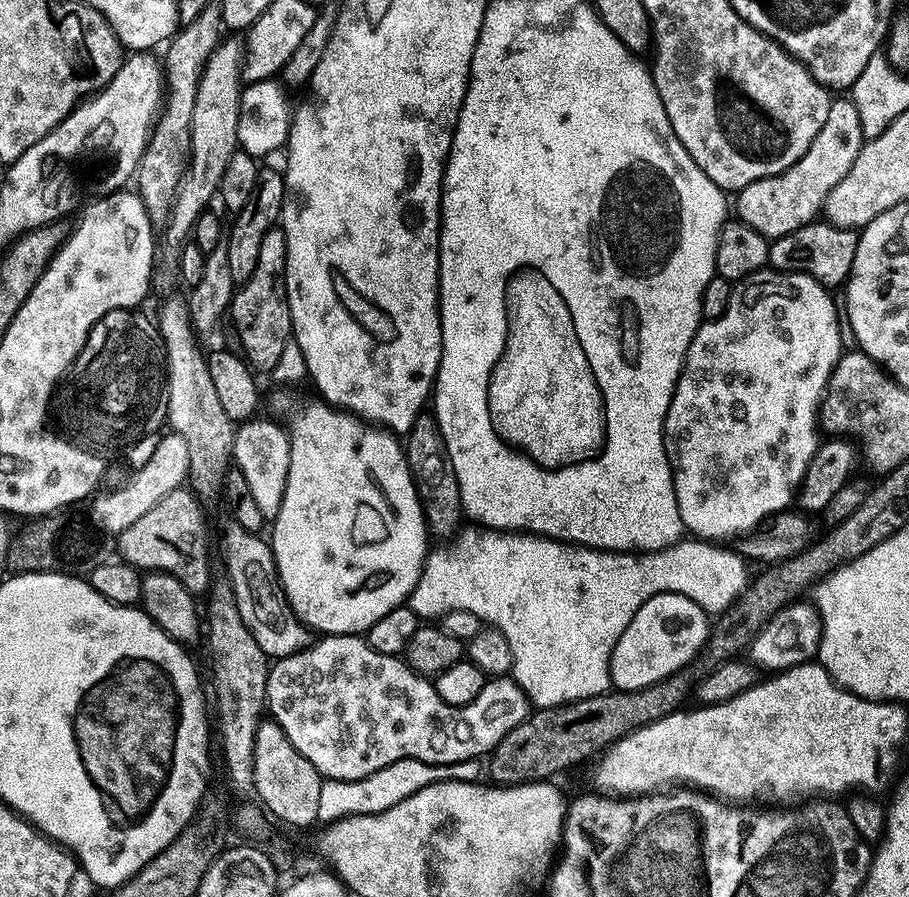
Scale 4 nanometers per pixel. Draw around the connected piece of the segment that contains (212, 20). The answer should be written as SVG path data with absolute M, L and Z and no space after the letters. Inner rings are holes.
M209 6L194 18L194 22L183 25L171 40L167 41L162 55L162 75L166 85L166 95L148 137L148 145L140 155L134 168L135 187L144 199L146 214L150 214L153 225L168 223L172 209L172 199L182 174L188 169L190 150L190 126L194 118L194 98L198 94L198 82L210 54L221 43L222 25L219 7Z

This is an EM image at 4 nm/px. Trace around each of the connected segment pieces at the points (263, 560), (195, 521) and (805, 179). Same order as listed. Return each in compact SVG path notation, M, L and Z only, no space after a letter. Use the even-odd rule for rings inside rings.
M225 518L221 522L220 532L224 535L220 552L224 555L224 568L228 571L226 579L234 590L238 614L242 614L246 630L254 634L254 642L262 646L269 658L289 656L307 648L313 643L313 633L292 613L284 596L284 587L281 586L280 575L276 572L271 543L265 537L263 540L263 535L242 530L242 526L238 526L238 522L231 518Z
M185 486L178 490L170 490L170 494L166 494L166 498L162 498L162 502L158 502L158 506L154 506L154 510L142 514L142 518L138 518L138 522L133 522L132 525L126 526L126 530L119 532L119 559L145 573L165 572L170 574L174 578L178 578L178 582L182 582L182 586L186 586L186 590L190 593L207 593L208 589L212 587L214 573L212 573L212 556L208 553L208 524L204 521L203 507L205 508L205 505L191 487Z
M850 98L833 99L830 114L826 118L822 130L818 130L818 138L814 138L814 142L810 142L810 150L806 150L806 154L802 158L798 158L798 162L794 162L794 166L790 166L785 172L779 172L773 176L763 176L762 179L750 182L744 189L737 191L734 196L736 198L736 204L734 200L735 215L746 226L754 226L754 230L758 230L758 234L769 238L785 236L802 226L813 223L821 215L830 190L834 190L834 186L838 186L838 182L842 182L842 178L852 169L854 158L858 158L864 141L865 137L862 126L859 124L855 102Z

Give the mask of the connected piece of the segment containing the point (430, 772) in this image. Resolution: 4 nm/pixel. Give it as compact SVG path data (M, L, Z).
M402 759L396 765L396 770L376 772L366 779L356 781L327 780L324 781L321 797L318 798L319 821L329 824L346 816L384 812L390 806L397 805L398 802L404 801L405 798L414 795L418 790L436 784L438 781L456 780L475 783L483 770L484 766L480 760L434 765L418 762L416 759Z

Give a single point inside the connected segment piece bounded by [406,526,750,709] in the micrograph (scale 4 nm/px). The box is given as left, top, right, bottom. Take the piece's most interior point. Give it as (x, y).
(562, 606)

